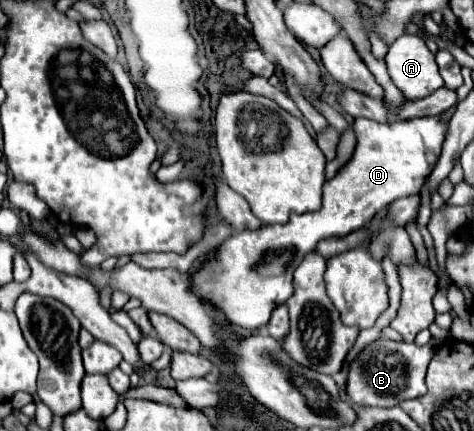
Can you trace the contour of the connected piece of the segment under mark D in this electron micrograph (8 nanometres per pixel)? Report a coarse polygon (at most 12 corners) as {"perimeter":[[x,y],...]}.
{"perimeter":[[355,119],[319,211],[233,233],[189,279],[263,331],[329,237],[419,193],[447,125]]}

